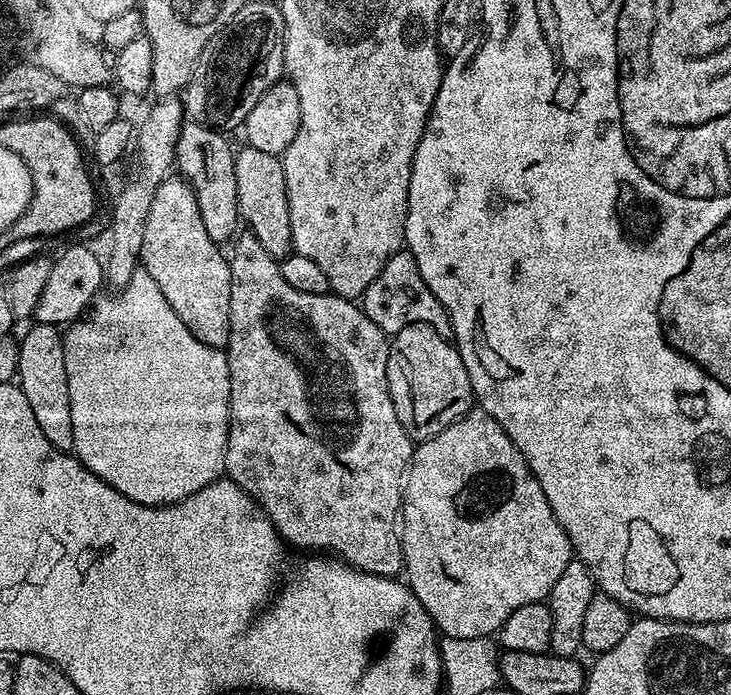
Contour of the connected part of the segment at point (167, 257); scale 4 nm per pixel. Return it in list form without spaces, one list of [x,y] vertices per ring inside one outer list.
[[[165,178],[154,194],[154,202],[150,202],[150,214],[146,222],[146,234],[142,238],[142,250],[139,263],[143,271],[158,282],[166,302],[182,318],[182,322],[198,338],[198,342],[206,342],[211,348],[227,349],[230,338],[230,286],[232,285],[232,266],[222,253],[221,245],[216,244],[210,234],[206,234],[206,226],[202,226],[202,218],[198,214],[196,192],[183,178]]]

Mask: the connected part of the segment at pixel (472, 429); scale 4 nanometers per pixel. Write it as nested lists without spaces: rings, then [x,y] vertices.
[[[469,410],[464,417],[446,426],[446,430],[442,430],[437,436],[421,440],[415,445],[404,481],[400,545],[404,548],[403,575],[408,587],[418,598],[418,602],[422,602],[437,629],[445,637],[454,638],[484,638],[499,633],[506,618],[510,618],[510,614],[514,614],[518,606],[547,601],[550,590],[554,590],[554,582],[558,582],[562,570],[566,570],[566,566],[574,558],[570,538],[566,530],[562,530],[558,518],[554,518],[554,510],[550,510],[550,502],[546,502],[546,494],[542,494],[542,486],[538,486],[538,478],[534,478],[526,458],[522,458],[518,446],[510,442],[506,430],[502,430],[502,426],[498,426],[493,416],[483,410]]]

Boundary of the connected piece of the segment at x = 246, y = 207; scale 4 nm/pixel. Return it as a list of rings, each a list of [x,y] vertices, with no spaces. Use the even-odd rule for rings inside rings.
[[[244,146],[236,152],[234,178],[238,178],[238,206],[247,231],[266,246],[271,256],[283,258],[293,251],[290,230],[290,202],[286,194],[286,174],[280,156]]]

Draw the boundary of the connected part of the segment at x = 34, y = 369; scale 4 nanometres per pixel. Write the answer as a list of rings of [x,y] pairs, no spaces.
[[[33,323],[19,339],[18,386],[41,427],[42,434],[60,451],[73,449],[73,423],[70,415],[70,392],[66,377],[63,335],[53,324]]]

